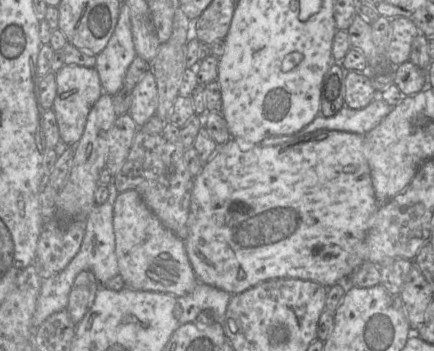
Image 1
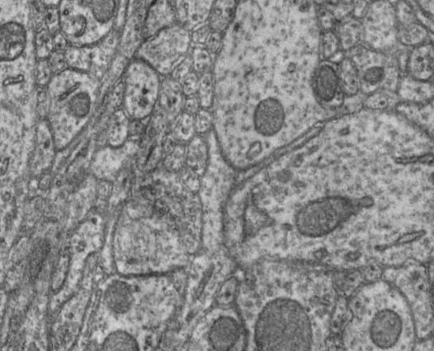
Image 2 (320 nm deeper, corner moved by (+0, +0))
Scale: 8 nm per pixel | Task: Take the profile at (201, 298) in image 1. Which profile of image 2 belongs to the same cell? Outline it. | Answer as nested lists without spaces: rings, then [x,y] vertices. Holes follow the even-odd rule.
[[[213,128],[205,133],[208,147],[208,161],[205,173],[200,178],[198,195],[202,205],[202,241],[201,250],[206,254],[214,254],[224,246],[224,206],[235,187],[237,170],[225,159]]]

